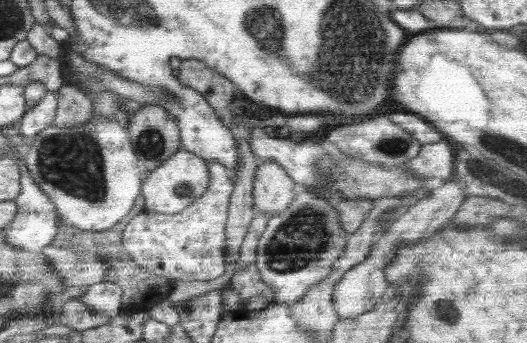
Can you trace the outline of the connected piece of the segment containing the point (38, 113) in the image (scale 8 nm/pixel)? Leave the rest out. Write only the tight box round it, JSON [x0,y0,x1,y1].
[20,90,60,142]

